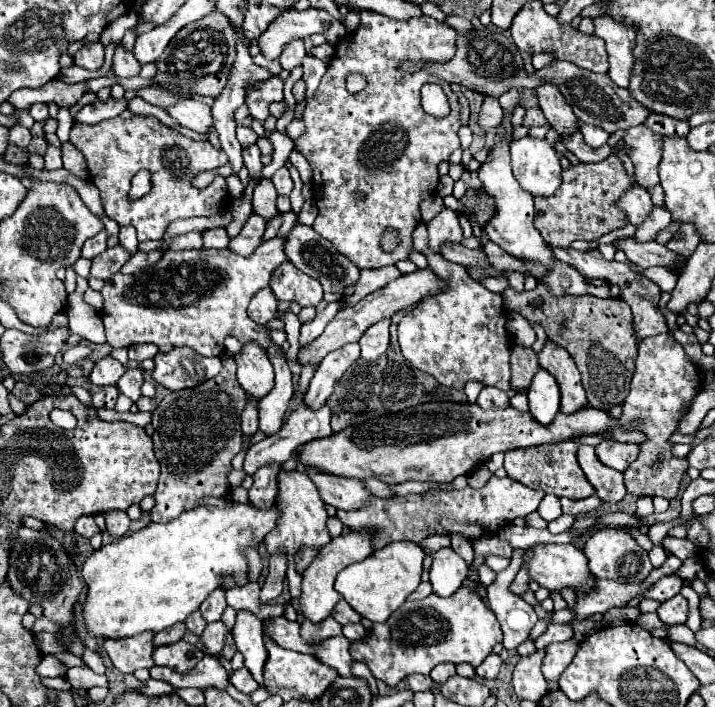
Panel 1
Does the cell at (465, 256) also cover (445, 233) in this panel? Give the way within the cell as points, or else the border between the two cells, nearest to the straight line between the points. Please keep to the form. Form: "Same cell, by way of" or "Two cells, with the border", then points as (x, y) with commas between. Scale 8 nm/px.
Two cells, with the border (439, 253), (439, 251), (442, 249), (442, 246), (451, 243), (461, 243)

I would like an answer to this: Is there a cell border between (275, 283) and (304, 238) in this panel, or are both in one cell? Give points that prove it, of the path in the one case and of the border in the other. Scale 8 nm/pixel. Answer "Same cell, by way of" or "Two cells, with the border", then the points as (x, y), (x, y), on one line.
Two cells, with the border (287, 261), (290, 261), (291, 265), (296, 266), (304, 274), (319, 280), (319, 285), (322, 285), (323, 288)

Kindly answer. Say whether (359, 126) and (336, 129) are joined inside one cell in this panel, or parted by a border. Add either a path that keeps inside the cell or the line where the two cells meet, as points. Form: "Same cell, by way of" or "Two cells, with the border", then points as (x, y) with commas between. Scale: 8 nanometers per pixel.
Same cell, by way of (347, 124)

